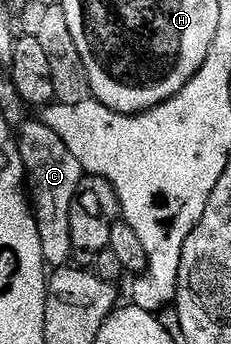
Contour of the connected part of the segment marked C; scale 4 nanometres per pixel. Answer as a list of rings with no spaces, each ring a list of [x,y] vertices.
[[[29,119],[19,126],[18,144],[26,189],[38,223],[38,239],[42,239],[44,264],[48,267],[67,266],[72,261],[70,203],[74,199],[74,191],[78,191],[78,183],[86,176],[84,168],[78,159],[74,159],[74,155],[70,155],[66,143],[62,143],[62,139],[58,139],[55,131],[43,120]]]

